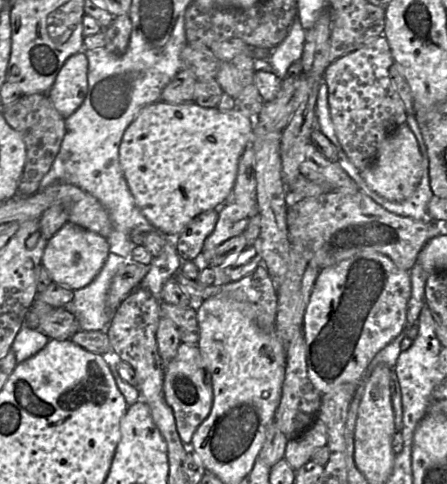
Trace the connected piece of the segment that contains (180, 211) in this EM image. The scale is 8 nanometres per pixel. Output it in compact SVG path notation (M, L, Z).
M159 100L141 110L123 134L119 147L119 163L135 204L159 232L166 235L179 235L197 215L208 210L219 209L225 202L232 201L231 195L237 177L240 156L252 142L253 121L255 119L245 116L236 108L230 111L220 111L217 108L201 107L195 102L172 104Z

